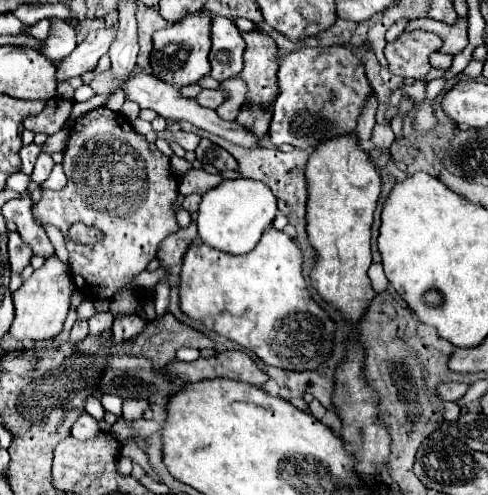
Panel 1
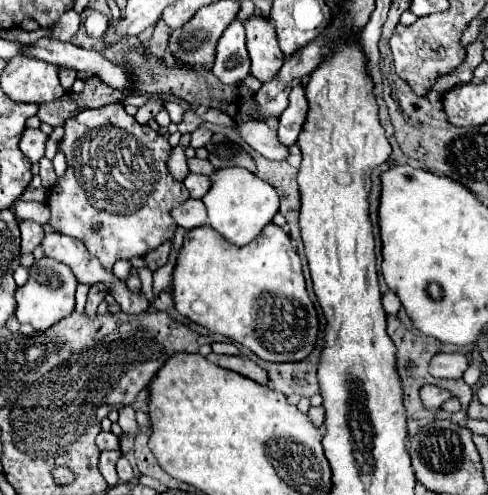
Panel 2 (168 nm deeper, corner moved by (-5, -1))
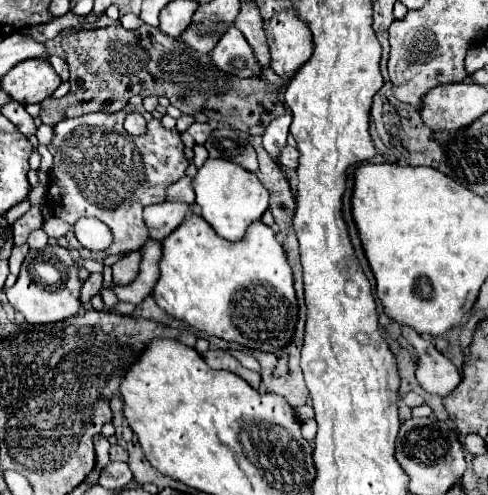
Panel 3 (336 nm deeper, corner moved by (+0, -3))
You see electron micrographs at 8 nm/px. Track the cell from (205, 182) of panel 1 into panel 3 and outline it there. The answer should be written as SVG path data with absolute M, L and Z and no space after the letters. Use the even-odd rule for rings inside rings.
M183 176L175 184L171 184L171 188L167 190L167 200L169 202L187 202L187 204L193 204L195 202L195 192L193 192L193 186L191 186L191 178Z

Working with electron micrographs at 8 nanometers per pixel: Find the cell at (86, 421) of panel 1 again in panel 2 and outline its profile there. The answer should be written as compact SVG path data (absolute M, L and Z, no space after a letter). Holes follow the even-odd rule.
M100 432L96 444L100 450L120 450L120 438L114 436L112 432Z

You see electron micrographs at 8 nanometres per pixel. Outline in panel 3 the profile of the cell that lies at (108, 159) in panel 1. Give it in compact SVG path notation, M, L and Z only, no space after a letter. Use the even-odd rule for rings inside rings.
M125 106L121 112L105 114L93 112L79 118L61 120L53 130L55 136L47 146L53 154L51 186L47 204L53 216L75 224L81 216L99 218L113 232L113 244L105 252L85 250L73 230L65 234L69 246L73 244L81 258L103 262L111 254L129 254L141 250L149 240L149 230L143 222L143 208L155 202L163 202L167 188L185 176L189 160L183 154L183 142L177 130L165 130L159 120L147 114L147 132L133 136L125 132L125 116L137 108Z

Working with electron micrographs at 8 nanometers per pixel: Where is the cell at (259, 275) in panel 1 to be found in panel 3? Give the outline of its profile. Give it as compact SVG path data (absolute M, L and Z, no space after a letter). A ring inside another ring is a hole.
M191 214L187 216L185 224L181 224L171 236L163 240L163 260L159 262L159 268L161 276L153 298L169 316L183 320L211 336L261 352L277 352L293 340L299 316L299 304L293 288L293 270L283 246L277 242L275 232L263 222L255 222L243 240L229 242L217 236L199 214Z

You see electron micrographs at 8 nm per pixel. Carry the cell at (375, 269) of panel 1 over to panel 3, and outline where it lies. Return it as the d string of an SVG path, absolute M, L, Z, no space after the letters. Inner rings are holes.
M401 326L401 336L419 352L419 362L417 362L417 380L419 384L439 396L451 394L457 384L459 384L459 370L455 364L443 356L429 338L421 338L421 334L415 334L413 328Z

